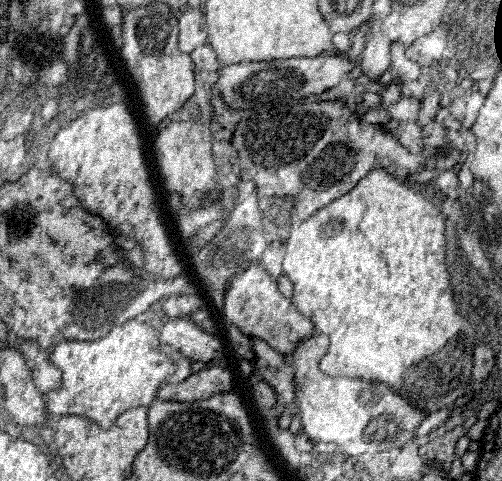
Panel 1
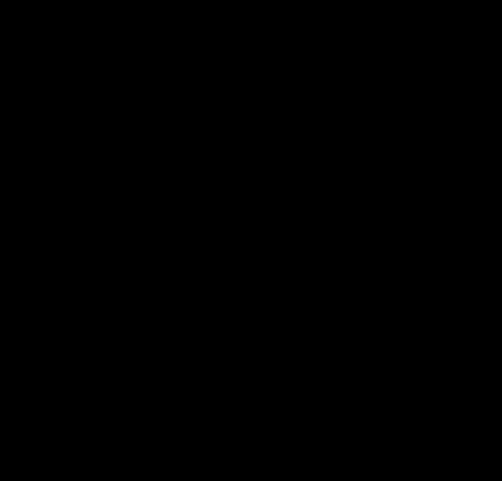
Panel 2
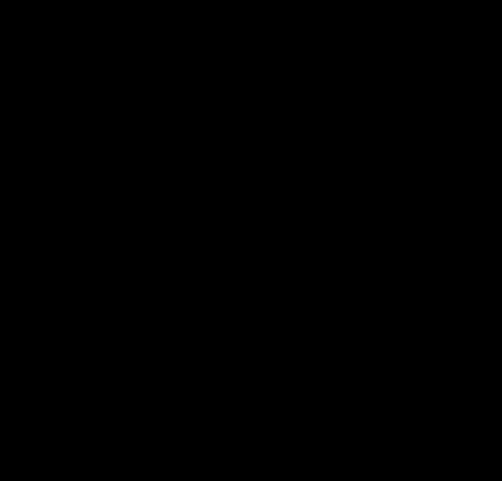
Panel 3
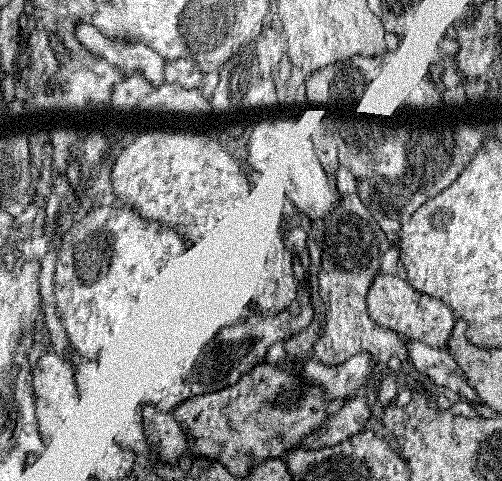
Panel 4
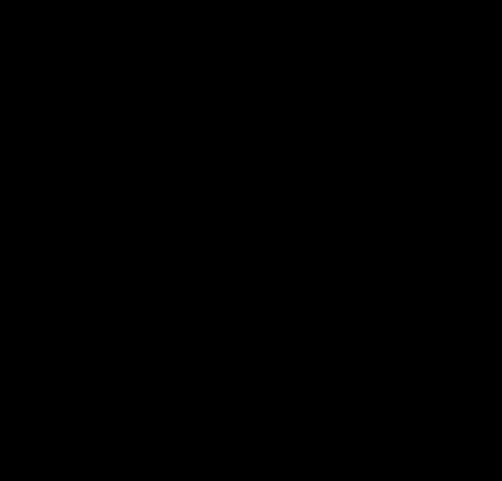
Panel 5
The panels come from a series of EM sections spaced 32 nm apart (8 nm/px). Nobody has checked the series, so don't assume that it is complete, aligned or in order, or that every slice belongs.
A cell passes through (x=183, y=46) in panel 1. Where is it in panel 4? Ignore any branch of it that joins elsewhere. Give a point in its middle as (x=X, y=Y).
(x=271, y=50)

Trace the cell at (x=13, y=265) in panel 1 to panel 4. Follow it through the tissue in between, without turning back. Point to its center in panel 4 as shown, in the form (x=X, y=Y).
(x=111, y=275)

